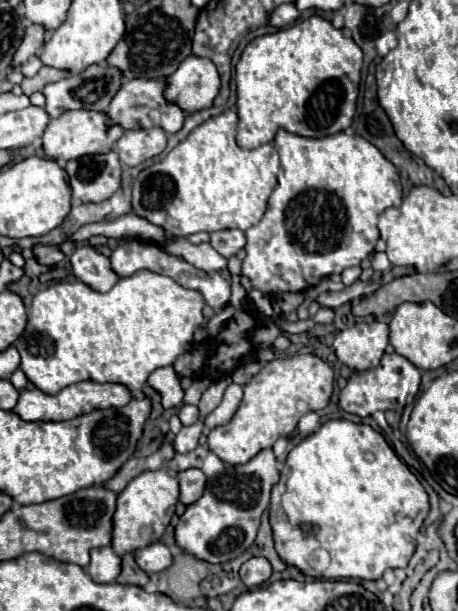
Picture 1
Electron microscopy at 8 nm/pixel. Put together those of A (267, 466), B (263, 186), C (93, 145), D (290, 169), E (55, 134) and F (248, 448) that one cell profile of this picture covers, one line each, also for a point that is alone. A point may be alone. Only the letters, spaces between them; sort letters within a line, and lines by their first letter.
A
B
C E
D
F

